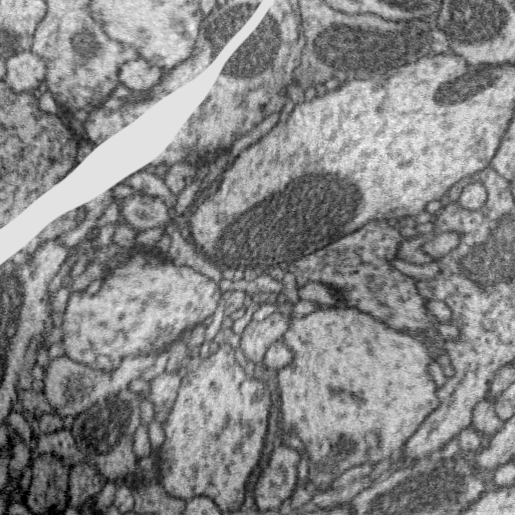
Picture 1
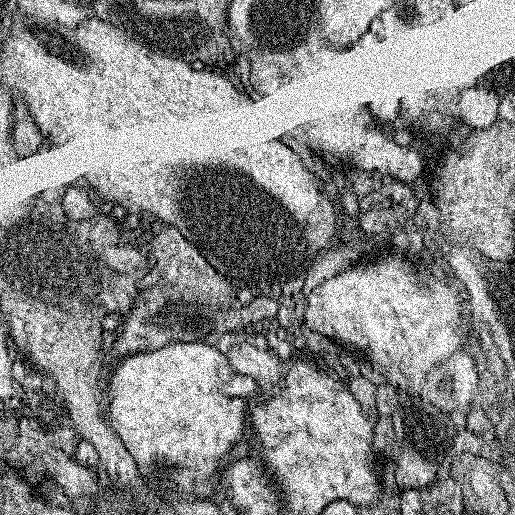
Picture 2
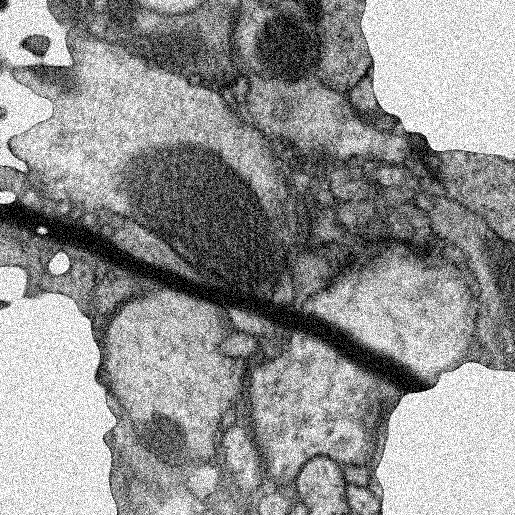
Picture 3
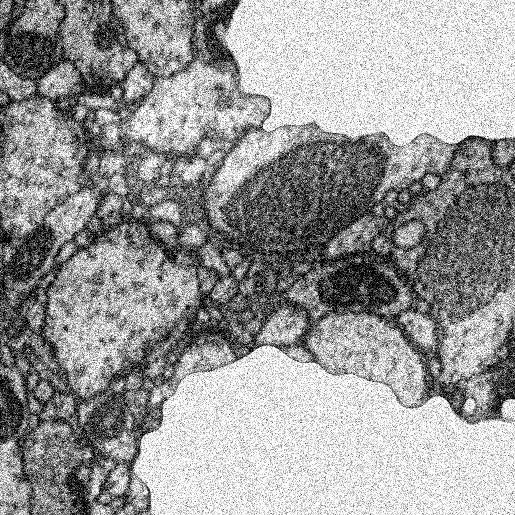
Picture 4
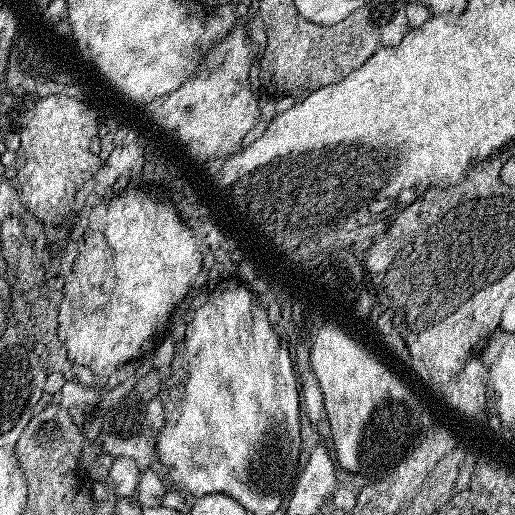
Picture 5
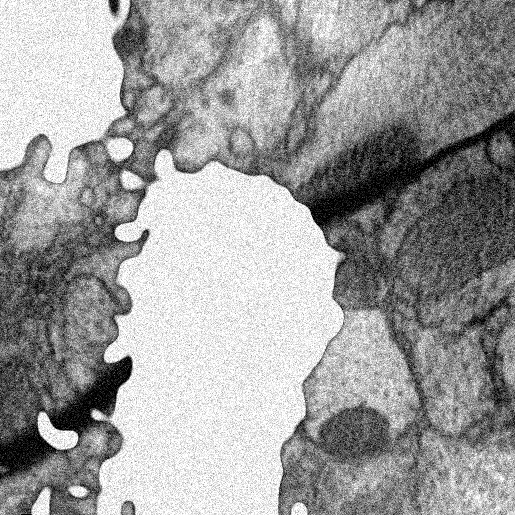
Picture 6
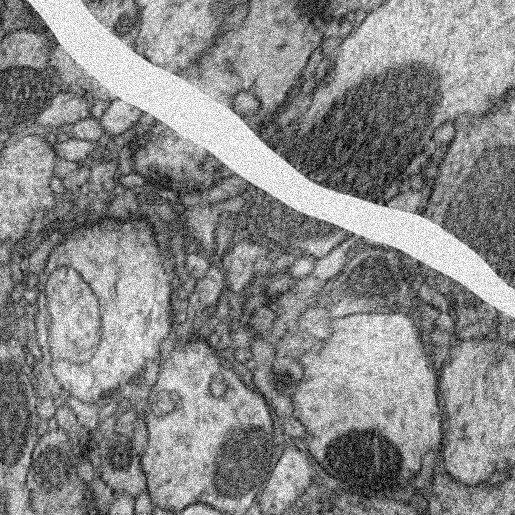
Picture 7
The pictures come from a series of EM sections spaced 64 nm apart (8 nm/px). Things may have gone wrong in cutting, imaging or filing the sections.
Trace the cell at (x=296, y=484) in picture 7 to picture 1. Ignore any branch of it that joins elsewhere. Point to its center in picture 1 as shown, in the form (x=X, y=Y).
(x=276, y=483)

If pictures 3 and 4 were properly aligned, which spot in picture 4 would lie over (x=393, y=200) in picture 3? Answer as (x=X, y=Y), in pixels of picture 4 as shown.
(x=114, y=188)

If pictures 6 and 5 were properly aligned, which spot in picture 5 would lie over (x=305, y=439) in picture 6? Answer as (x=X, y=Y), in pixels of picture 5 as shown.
(x=339, y=470)

